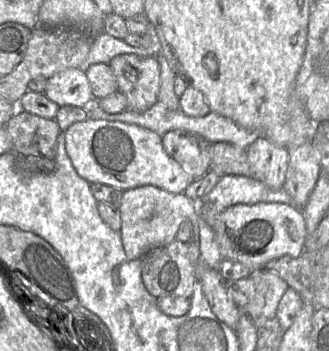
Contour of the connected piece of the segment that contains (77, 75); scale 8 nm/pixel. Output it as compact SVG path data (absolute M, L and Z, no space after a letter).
M70 68L50 77L45 95L59 107L88 108L95 100L86 73L79 68Z

